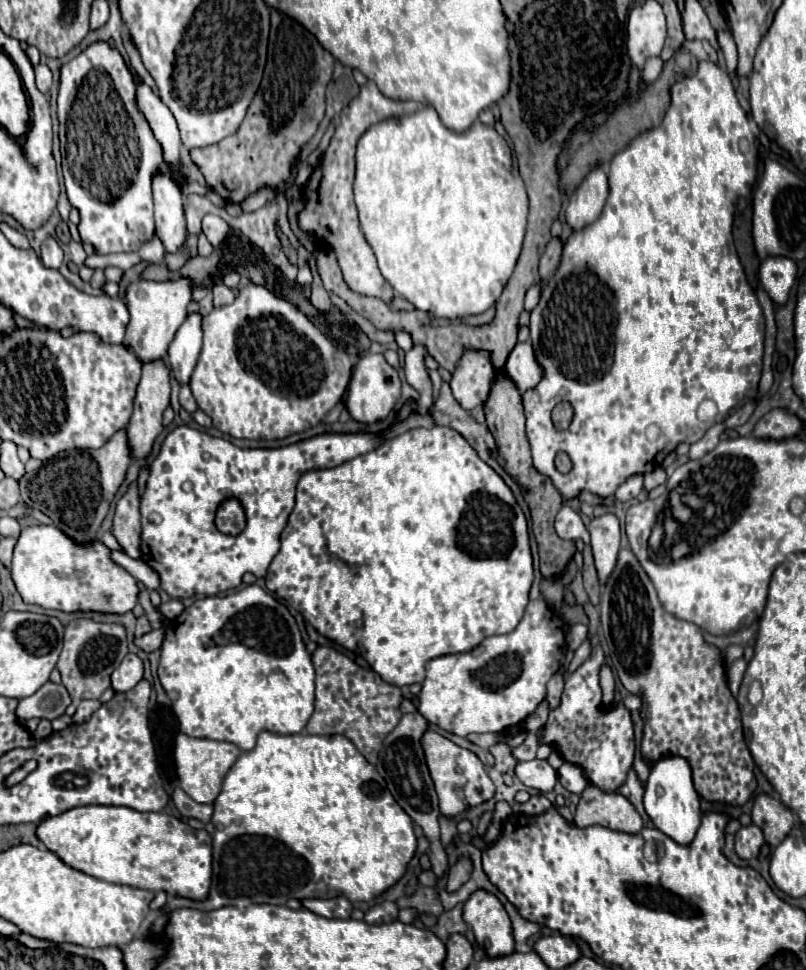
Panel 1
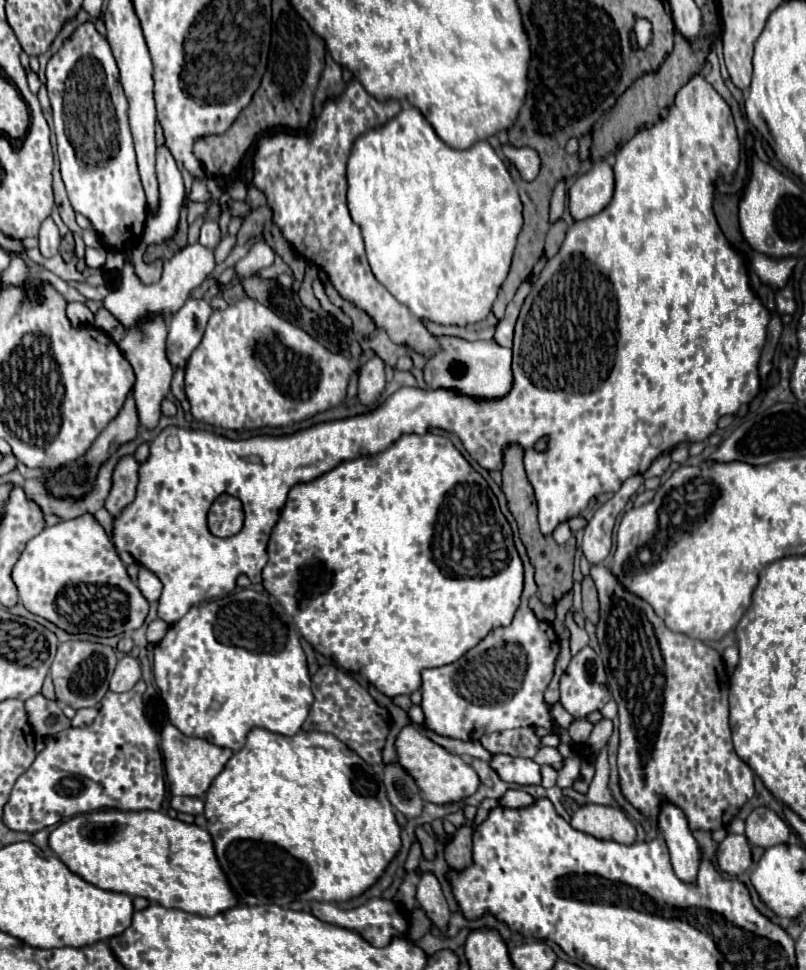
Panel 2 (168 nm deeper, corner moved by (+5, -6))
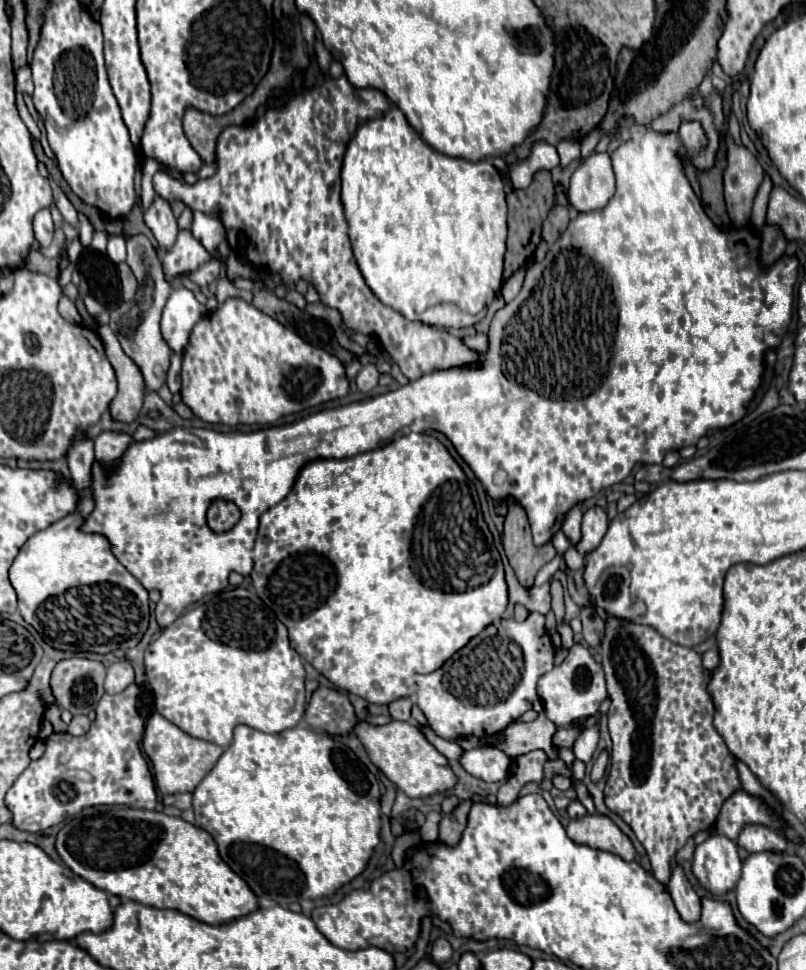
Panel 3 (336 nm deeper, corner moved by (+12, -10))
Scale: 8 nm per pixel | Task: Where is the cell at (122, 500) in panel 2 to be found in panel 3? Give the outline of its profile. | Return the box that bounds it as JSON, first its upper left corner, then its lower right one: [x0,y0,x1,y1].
[95,430,133,468]

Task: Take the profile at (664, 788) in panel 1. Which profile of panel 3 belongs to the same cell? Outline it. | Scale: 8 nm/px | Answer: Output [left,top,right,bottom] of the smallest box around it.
[669,866,701,924]

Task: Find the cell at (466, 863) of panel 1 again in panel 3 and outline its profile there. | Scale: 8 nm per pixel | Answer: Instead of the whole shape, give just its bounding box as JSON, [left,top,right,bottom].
[439,800,473,846]

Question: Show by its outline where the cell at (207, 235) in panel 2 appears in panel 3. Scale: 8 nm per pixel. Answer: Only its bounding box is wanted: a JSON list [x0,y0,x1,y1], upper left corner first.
[191,210,225,252]

